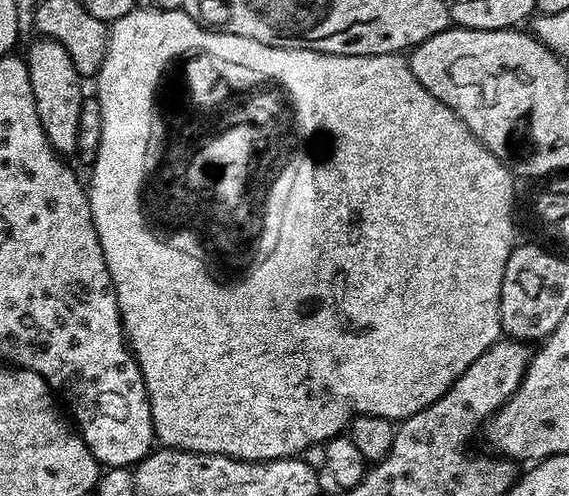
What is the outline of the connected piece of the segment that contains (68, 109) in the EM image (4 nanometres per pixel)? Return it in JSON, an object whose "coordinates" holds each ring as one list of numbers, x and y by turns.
{"coordinates":[[36,37,28,47,26,62,30,89,34,89,38,105,38,121,42,121,42,129,52,148,62,157,71,156,78,145,78,113,82,113,82,101,86,97,86,91,80,88,82,77,78,69,74,69,70,53,66,53,66,49,62,49,62,45,53,39]]}

